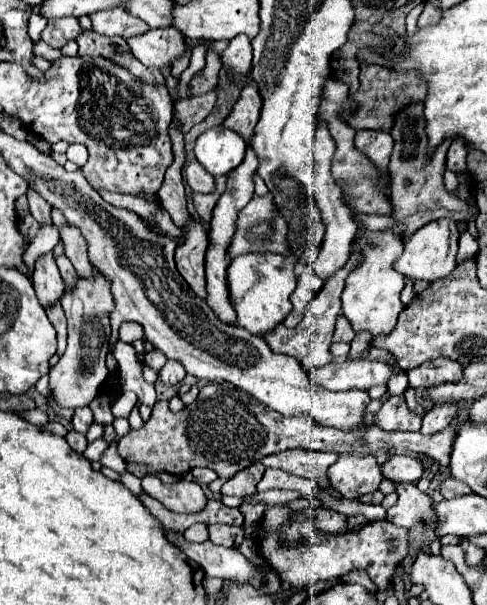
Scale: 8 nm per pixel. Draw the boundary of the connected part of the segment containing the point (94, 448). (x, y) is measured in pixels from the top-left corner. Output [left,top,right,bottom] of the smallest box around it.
[83,437,109,461]

